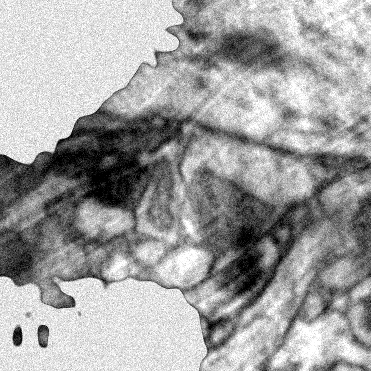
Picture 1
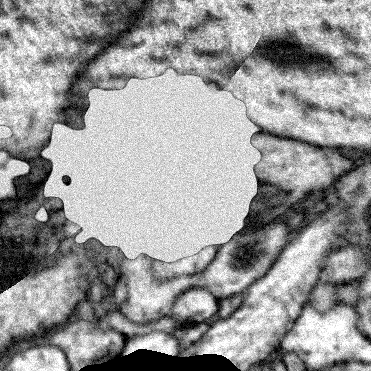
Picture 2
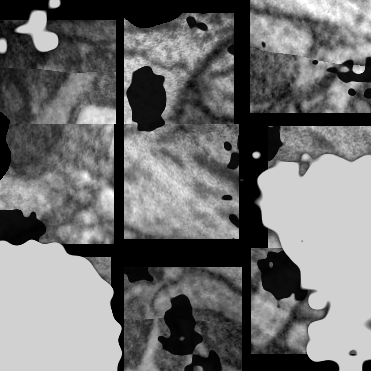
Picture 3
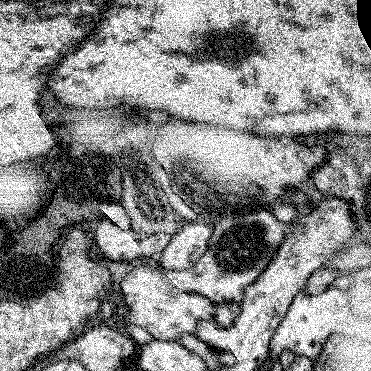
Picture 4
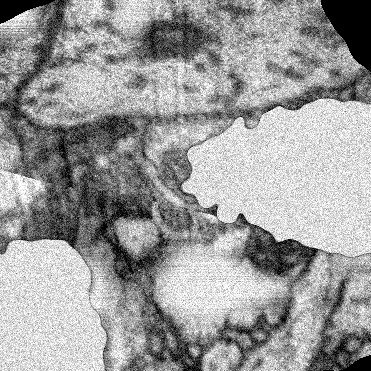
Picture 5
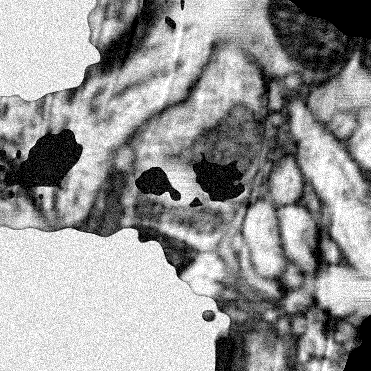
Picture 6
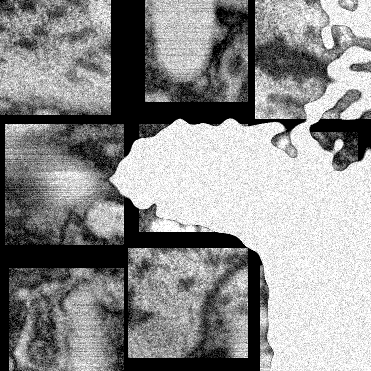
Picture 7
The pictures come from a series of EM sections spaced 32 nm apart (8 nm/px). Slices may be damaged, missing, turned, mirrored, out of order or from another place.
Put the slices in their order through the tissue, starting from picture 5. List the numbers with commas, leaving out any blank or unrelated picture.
5, 4, 1, 2, 7, 6, 3

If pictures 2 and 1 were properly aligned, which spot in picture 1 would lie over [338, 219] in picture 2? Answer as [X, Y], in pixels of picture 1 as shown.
[322, 232]

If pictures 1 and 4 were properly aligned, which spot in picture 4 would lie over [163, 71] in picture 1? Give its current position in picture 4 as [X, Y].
[144, 62]

